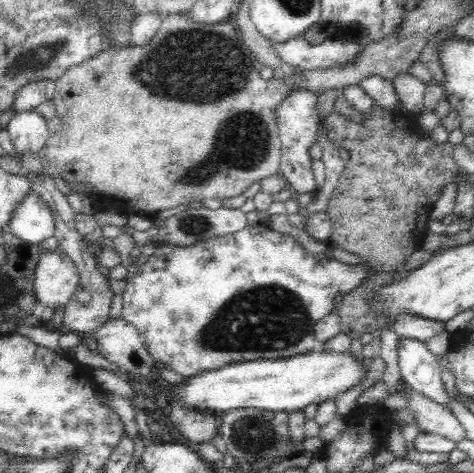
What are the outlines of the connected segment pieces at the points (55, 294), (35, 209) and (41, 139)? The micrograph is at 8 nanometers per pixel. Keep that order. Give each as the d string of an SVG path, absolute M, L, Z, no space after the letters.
M57 250L40 255L34 272L33 288L38 304L54 310L65 306L76 296L80 286L76 265L66 253Z
M30 192L20 202L16 202L13 216L9 221L9 230L16 237L32 244L40 244L46 238L55 236L54 214L48 203L36 192Z
M37 110L14 111L6 129L18 157L36 154L49 137L47 120Z

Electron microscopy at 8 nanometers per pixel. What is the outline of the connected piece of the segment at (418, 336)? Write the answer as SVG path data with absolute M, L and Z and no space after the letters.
M396 314L393 329L399 338L412 338L424 342L444 331L444 324L440 321L420 318L414 314Z

